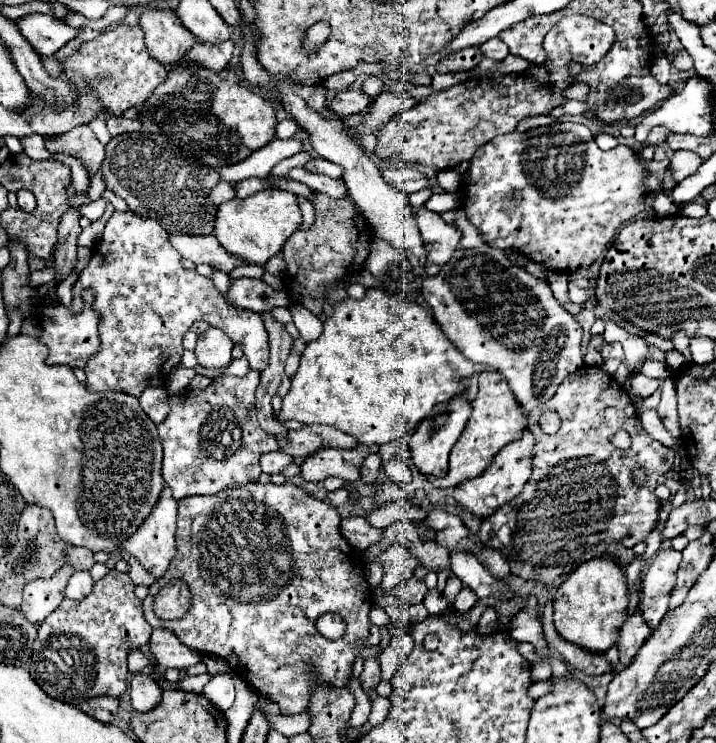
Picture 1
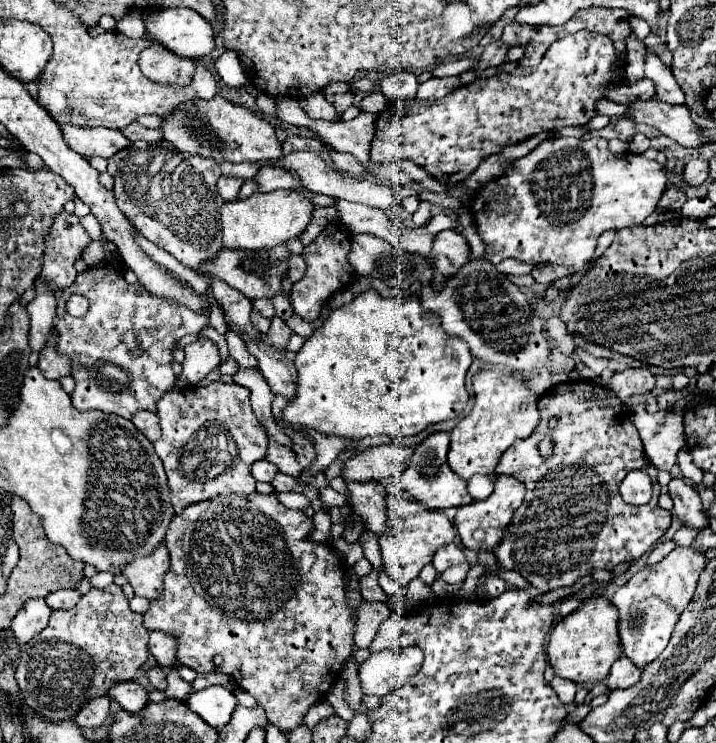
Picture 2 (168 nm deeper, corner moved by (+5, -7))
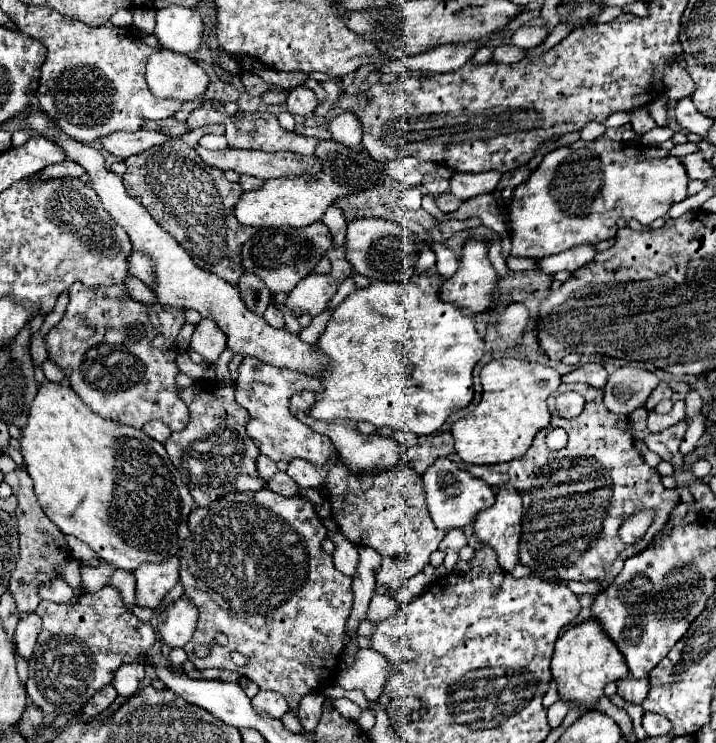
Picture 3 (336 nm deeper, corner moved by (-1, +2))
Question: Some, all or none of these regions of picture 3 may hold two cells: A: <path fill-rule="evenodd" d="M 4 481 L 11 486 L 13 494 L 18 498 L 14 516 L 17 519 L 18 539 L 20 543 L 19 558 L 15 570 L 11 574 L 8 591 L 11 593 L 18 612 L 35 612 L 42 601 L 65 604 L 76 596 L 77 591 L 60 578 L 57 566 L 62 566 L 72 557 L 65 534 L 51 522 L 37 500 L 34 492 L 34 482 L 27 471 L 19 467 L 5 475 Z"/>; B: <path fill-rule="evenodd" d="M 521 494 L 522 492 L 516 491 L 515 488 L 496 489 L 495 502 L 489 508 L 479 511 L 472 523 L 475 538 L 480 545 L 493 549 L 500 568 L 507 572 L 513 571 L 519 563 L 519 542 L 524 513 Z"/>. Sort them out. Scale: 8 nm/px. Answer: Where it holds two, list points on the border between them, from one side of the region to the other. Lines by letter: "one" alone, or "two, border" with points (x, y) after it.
A: two, border (59, 577), (48, 579), (38, 587), (38, 595), (42, 600)
B: one

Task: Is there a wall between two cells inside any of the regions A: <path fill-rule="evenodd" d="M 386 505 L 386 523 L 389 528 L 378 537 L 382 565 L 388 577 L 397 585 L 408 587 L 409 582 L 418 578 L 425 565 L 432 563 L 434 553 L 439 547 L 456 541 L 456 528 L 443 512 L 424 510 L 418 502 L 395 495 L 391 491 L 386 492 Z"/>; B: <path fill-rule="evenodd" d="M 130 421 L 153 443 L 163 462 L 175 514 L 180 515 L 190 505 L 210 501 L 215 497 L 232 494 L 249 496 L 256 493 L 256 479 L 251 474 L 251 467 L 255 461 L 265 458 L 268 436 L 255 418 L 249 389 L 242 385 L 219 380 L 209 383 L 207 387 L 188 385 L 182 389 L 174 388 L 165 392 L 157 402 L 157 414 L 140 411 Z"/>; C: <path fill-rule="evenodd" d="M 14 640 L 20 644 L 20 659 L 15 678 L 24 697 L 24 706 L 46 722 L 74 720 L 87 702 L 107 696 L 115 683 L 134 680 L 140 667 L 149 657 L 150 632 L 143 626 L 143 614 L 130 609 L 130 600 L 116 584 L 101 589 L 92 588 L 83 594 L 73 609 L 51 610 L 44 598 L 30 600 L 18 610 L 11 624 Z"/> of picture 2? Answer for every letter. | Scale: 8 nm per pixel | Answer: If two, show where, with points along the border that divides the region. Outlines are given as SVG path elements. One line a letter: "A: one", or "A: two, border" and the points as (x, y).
A: one
B: two, border (157, 414), (161, 434), (158, 439), (152, 442)
C: two, border (52, 610), (45, 626), (20, 646)

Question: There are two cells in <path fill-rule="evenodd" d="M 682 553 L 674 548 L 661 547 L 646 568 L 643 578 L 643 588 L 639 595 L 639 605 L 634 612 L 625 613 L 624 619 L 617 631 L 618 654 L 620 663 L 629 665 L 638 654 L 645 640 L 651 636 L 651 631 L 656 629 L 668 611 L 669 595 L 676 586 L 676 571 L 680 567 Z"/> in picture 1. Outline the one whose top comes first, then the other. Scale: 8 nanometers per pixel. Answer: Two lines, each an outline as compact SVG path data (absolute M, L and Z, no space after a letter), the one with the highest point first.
M661 547L646 568L639 606L642 617L652 630L657 628L668 611L669 595L676 586L676 571L681 560L680 551Z
M640 606L634 612L625 613L617 631L618 654L620 663L629 665L638 654L645 640L651 636L650 625L642 617Z

